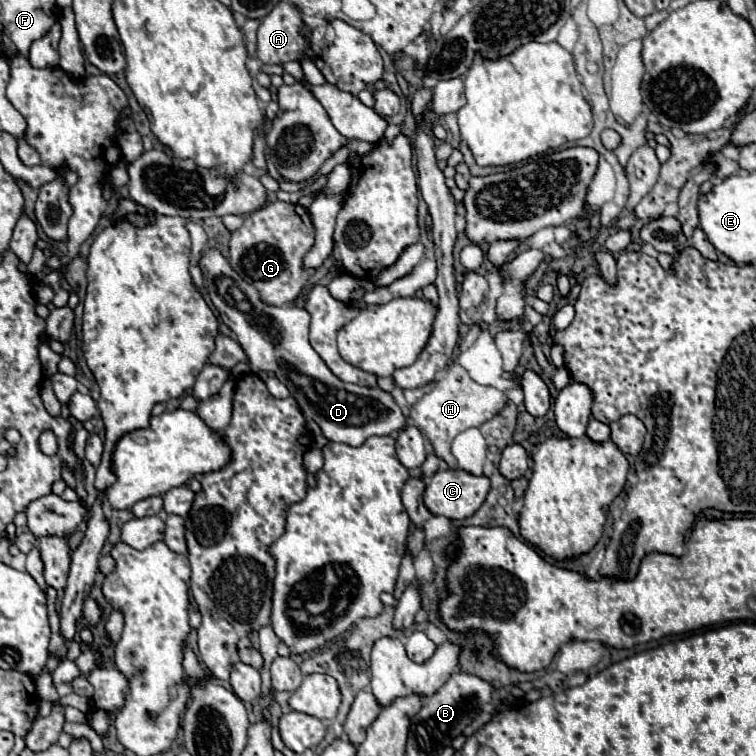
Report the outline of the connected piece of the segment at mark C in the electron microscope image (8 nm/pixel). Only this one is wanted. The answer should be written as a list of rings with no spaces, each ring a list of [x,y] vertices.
[[[438,471],[426,479],[424,505],[432,515],[448,519],[470,517],[486,499],[490,483],[484,475],[476,477],[466,471]]]

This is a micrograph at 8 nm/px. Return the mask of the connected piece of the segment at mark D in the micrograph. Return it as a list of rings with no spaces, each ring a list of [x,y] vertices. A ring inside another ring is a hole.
[[[218,249],[202,251],[200,267],[206,275],[206,289],[222,321],[234,331],[250,359],[252,371],[272,371],[292,393],[300,411],[318,423],[328,441],[360,447],[372,435],[392,435],[406,427],[406,417],[390,393],[380,387],[362,387],[340,381],[312,349],[308,341],[310,315],[294,305],[266,305],[256,287],[248,285],[220,255]]]

